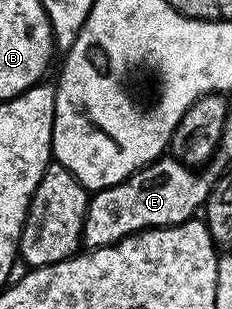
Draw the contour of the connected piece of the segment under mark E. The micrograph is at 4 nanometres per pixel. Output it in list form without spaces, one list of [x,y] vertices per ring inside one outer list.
[[[171,157],[155,159],[118,185],[95,192],[88,200],[82,225],[85,248],[109,247],[128,235],[146,231],[149,227],[173,227],[193,218],[208,200],[214,179],[210,174],[187,167]]]

